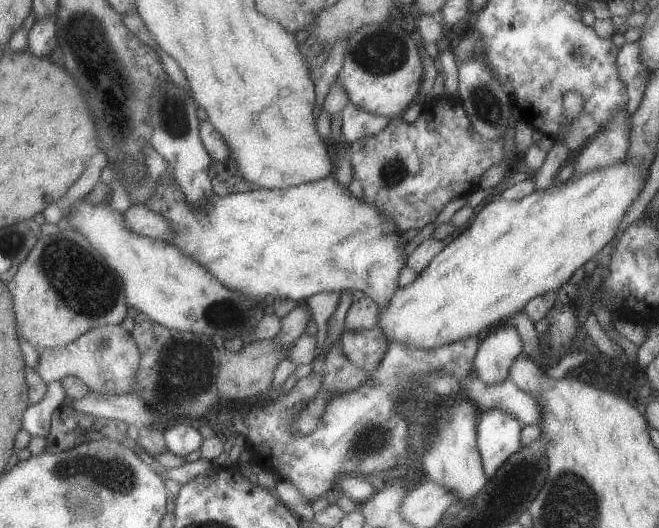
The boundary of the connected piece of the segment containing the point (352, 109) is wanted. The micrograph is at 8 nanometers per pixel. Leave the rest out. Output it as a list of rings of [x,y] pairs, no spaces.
[[[347,103],[341,115],[341,139],[351,144],[363,137],[375,136],[390,121],[387,117],[374,115]]]

